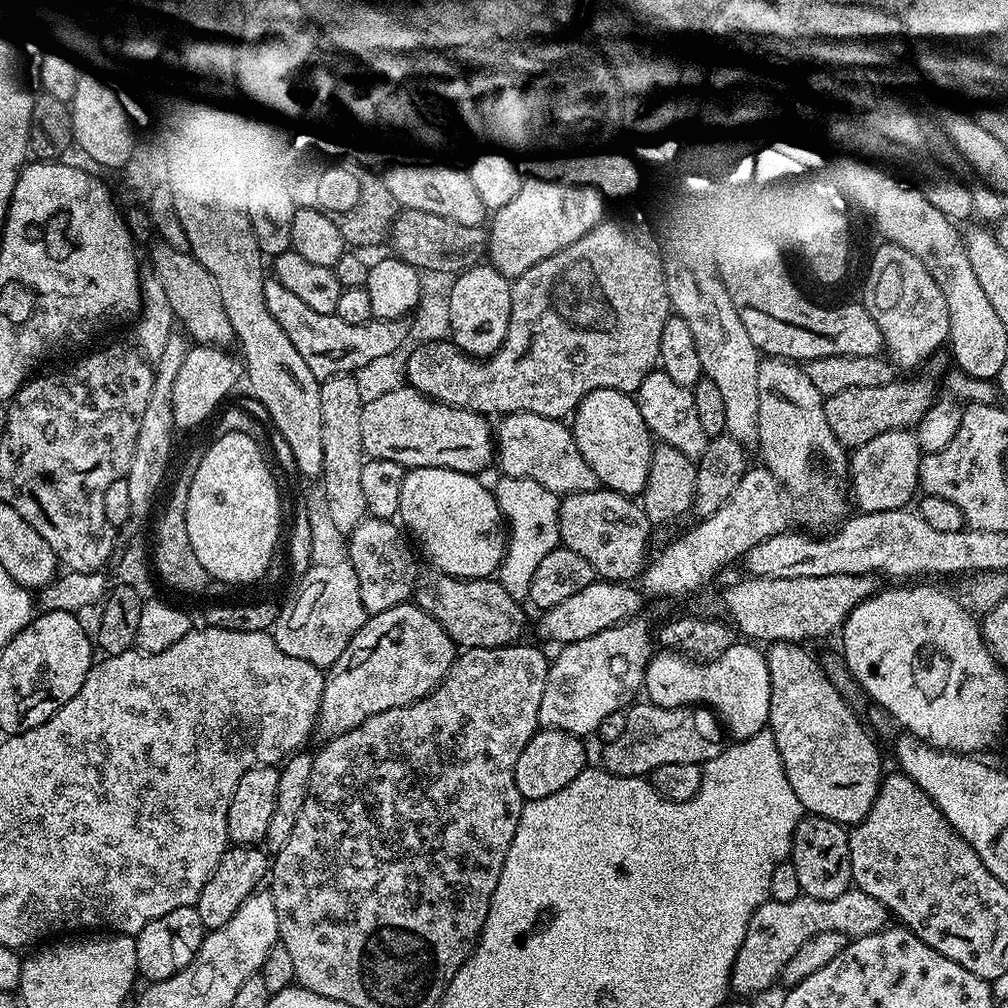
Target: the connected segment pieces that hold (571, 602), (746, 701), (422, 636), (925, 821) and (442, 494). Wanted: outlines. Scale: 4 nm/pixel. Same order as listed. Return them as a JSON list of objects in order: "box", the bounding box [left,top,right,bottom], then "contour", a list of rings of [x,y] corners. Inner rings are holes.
[{"box":[536,578,645,646],"contour":[[[597,578],[590,586],[586,586],[586,590],[578,590],[578,594],[566,598],[566,602],[541,611],[536,632],[544,640],[553,640],[556,646],[577,644],[582,642],[582,638],[602,634],[602,630],[610,630],[614,626],[624,624],[627,620],[639,617],[640,607],[643,606],[645,597],[639,587],[638,589],[632,587],[636,586],[628,582],[613,582]]]},{"box":[643,642,770,741],"contour":[[[733,642],[716,660],[701,662],[690,656],[671,650],[660,650],[653,655],[644,675],[643,691],[648,692],[647,699],[651,703],[663,708],[687,708],[689,706],[703,706],[712,709],[720,717],[727,735],[737,741],[749,740],[754,734],[765,731],[768,728],[768,715],[770,714],[770,670],[768,669],[768,657],[760,652],[755,643]]]},{"box":[318,602,458,738],"contour":[[[414,602],[390,606],[390,610],[371,613],[368,619],[364,621],[362,630],[358,630],[358,634],[354,634],[354,638],[350,638],[350,646],[346,646],[346,650],[342,650],[342,658],[338,658],[338,662],[332,664],[330,671],[324,677],[324,690],[318,717],[318,732],[321,732],[321,737],[324,738],[340,736],[346,730],[354,730],[354,726],[366,722],[366,718],[370,718],[374,714],[382,714],[386,710],[401,708],[407,704],[413,704],[415,700],[421,700],[423,696],[429,696],[448,677],[448,672],[455,664],[457,655],[458,645],[450,638],[450,634],[446,634],[446,630],[442,630],[440,623],[434,618],[430,618],[430,614],[426,614],[426,610],[422,610]]]},{"box":[849,775,990,948],"contour":[[[885,775],[881,779],[880,792],[876,795],[874,806],[864,821],[849,831],[852,883],[859,891],[870,894],[870,898],[878,898],[878,902],[882,902],[893,917],[912,914],[909,930],[932,948],[940,944],[940,928],[944,926],[938,924],[942,924],[944,916],[948,914],[944,904],[956,898],[956,884],[982,884],[978,876],[988,876],[990,870],[986,870],[982,858],[978,858],[975,850],[953,830],[935,802],[908,776],[895,775]]]},{"box":[399,468,506,580],"contour":[[[414,468],[405,471],[402,482],[402,502],[399,523],[410,533],[411,539],[424,547],[428,560],[437,573],[457,576],[463,580],[487,580],[504,560],[506,525],[493,489],[479,484],[475,475],[445,468]]]}]

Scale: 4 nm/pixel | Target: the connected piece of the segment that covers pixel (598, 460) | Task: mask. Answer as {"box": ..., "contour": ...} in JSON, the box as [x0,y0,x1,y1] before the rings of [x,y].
{"box":[571,391,654,498],"contour":[[[594,391],[571,413],[572,437],[597,481],[609,492],[636,498],[643,493],[654,451],[654,437],[640,414],[640,407],[627,392]]]}

